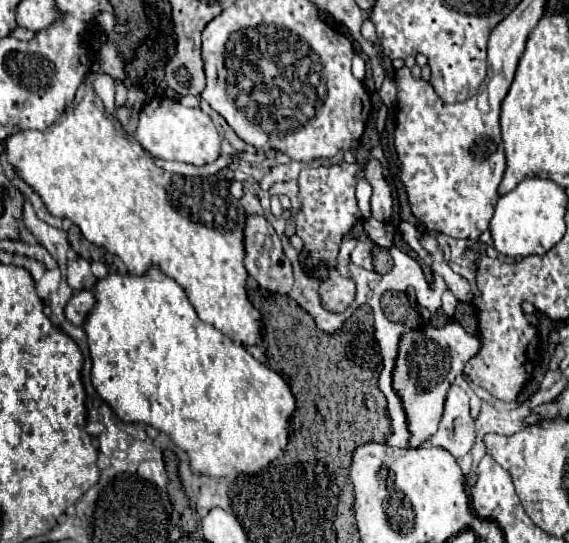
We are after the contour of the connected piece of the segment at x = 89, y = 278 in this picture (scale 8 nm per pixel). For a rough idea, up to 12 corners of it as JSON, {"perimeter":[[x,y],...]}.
{"perimeter":[[76,258],[66,266],[72,290],[92,290],[96,284],[90,262]]}

